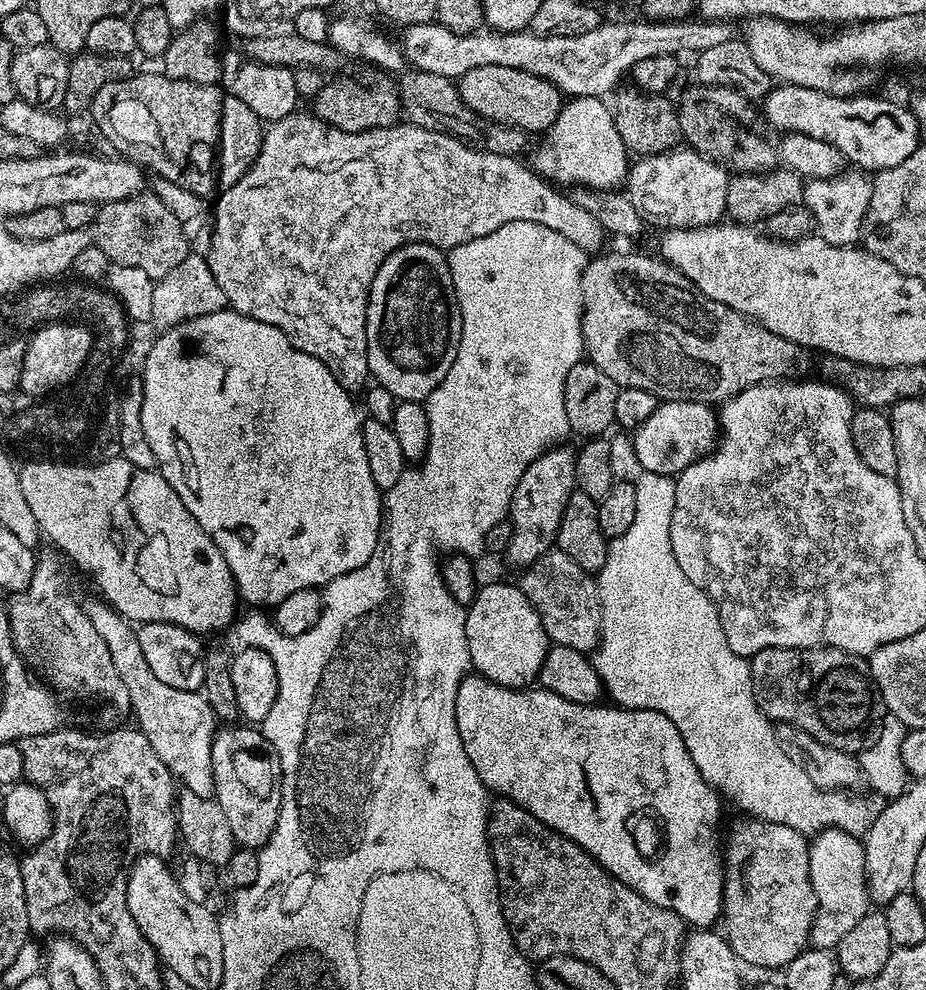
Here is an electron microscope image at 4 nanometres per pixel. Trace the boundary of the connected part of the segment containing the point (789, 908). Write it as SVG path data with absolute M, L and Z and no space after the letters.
M740 818L732 829L727 829L726 839L722 844L722 859L724 862L724 899L722 901L722 925L726 933L729 946L733 948L741 965L753 964L756 968L776 968L783 970L794 957L804 951L812 935L812 923L816 917L816 895L814 886L808 881L808 845L805 833L794 830L790 826L782 826L778 822L766 822L755 818Z

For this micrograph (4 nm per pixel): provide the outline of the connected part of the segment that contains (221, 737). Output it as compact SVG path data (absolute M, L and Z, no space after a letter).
M224 726L219 729L216 733L216 737L212 739L212 769L214 770L214 782L216 790L214 793L214 799L217 804L222 806L222 810L226 814L226 818L230 822L230 830L234 830L234 838L236 839L237 845L242 848L251 848L253 850L259 850L264 847L264 843L276 833L276 823L280 817L280 807L282 806L282 798L284 797L284 781L282 779L282 773L280 770L280 759L276 753L275 746L267 740L264 736L263 731L254 729L252 726L244 726L248 728L232 728L236 726Z

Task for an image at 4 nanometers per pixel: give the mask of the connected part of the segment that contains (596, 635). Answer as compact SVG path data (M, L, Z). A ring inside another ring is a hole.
M553 550L523 569L519 588L530 598L542 618L549 641L588 654L600 642L600 590L593 573L582 570L574 558Z

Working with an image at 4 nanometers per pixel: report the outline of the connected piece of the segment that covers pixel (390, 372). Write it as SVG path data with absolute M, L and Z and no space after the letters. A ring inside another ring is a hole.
M404 244L398 250L394 250L384 259L378 274L374 274L374 282L370 286L368 305L366 306L366 338L368 339L368 370L371 379L379 387L390 390L397 401L427 401L436 387L446 378L450 366L454 366L454 358L458 354L458 344L462 334L462 321L460 321L460 307L456 301L456 291L452 285L452 275L448 269L448 257L441 249L429 244Z

